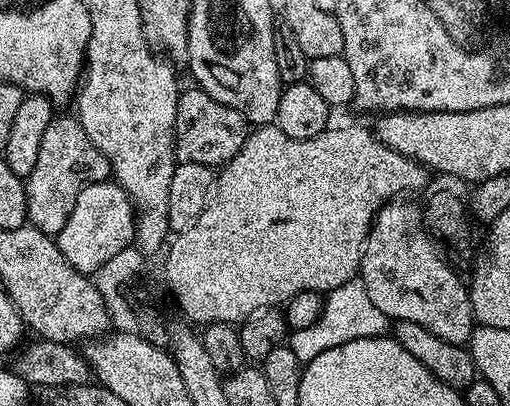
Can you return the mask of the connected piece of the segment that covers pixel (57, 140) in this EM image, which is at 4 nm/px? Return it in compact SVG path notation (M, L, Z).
M57 115L49 122L47 131L44 132L40 142L39 155L36 156L36 165L25 179L26 184L26 213L27 221L37 227L38 230L56 236L64 224L68 222L72 209L75 208L76 197L85 186L90 183L105 181L110 173L110 162L102 155L98 148L89 140L83 126L77 117Z

